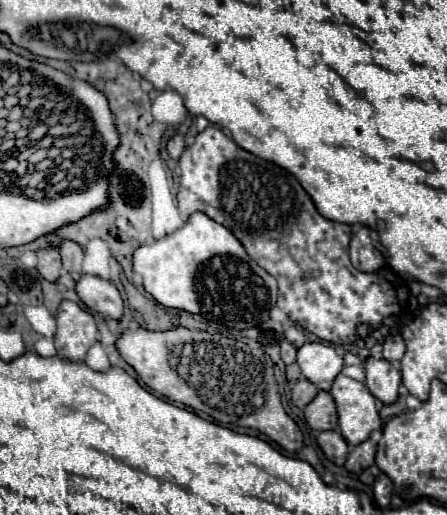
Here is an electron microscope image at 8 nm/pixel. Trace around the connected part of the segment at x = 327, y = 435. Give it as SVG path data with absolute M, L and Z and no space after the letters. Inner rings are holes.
M326 430L326 432L322 432L318 436L318 446L326 454L326 458L332 460L338 466L342 466L346 462L346 456L350 452L348 442L344 440L344 436L338 430Z

